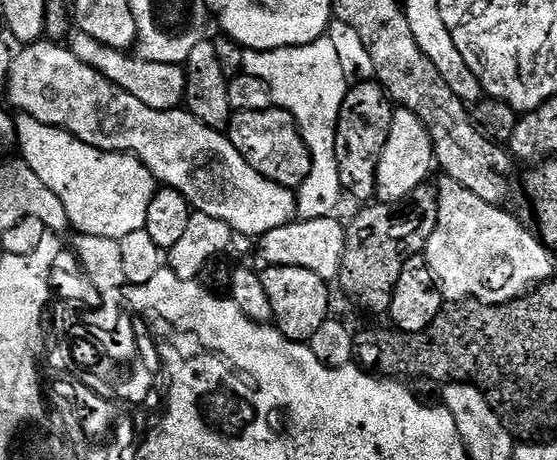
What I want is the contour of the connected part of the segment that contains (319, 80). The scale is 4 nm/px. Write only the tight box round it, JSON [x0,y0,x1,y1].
[241,36,348,218]

